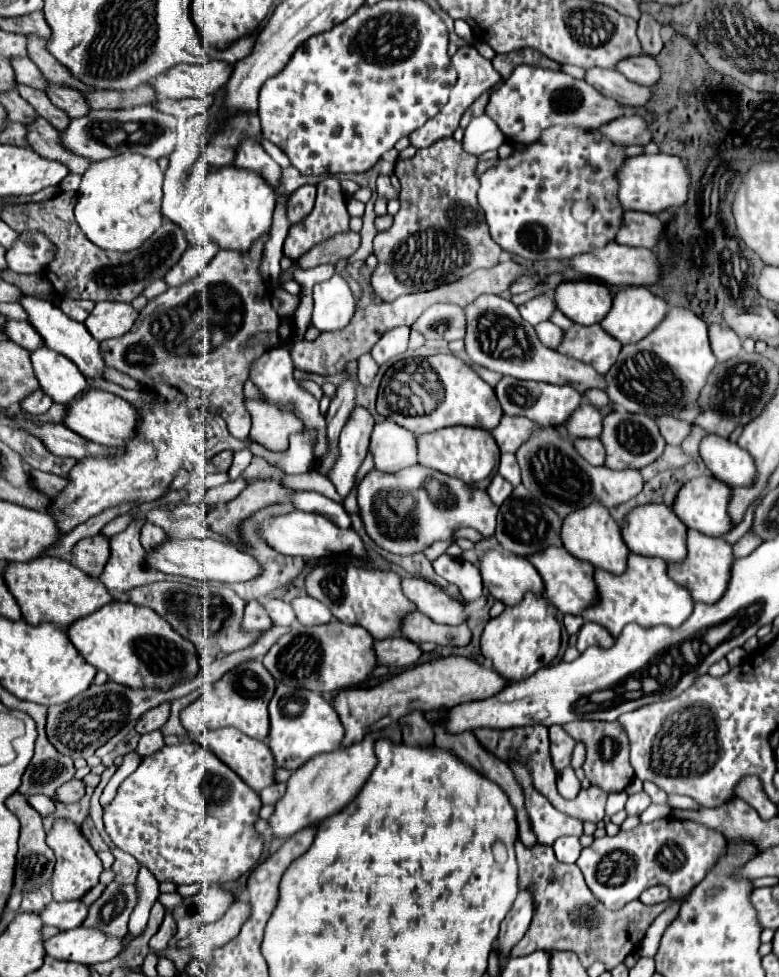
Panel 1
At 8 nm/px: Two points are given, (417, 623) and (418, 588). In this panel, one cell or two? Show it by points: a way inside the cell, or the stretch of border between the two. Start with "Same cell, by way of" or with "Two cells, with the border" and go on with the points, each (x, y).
Two cells, with the border (416, 611), (426, 614), (429, 618), (431, 618), (431, 620), (437, 622), (437, 624), (444, 624), (447, 626), (460, 626), (466, 623)

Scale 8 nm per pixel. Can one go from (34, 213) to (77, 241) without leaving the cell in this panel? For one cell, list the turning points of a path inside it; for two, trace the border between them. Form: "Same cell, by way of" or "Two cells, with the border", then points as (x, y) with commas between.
Same cell, by way of (53, 221), (67, 243)

